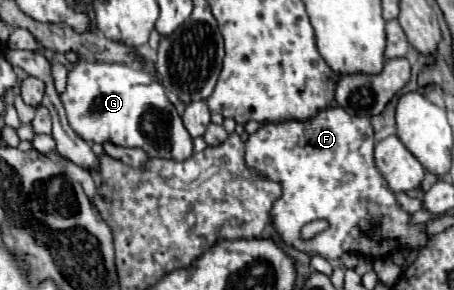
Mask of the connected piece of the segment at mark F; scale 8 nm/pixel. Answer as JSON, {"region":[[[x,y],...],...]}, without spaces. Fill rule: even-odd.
{"region":[[[338,106],[320,110],[310,122],[290,120],[282,124],[264,124],[264,128],[250,134],[250,138],[246,140],[246,164],[270,180],[282,182],[284,194],[280,196],[280,200],[274,202],[272,216],[280,232],[280,238],[298,250],[304,252],[316,250],[328,260],[336,260],[344,252],[354,252],[360,256],[372,254],[384,258],[400,246],[420,248],[426,244],[428,236],[424,234],[424,224],[412,226],[408,222],[410,214],[398,206],[394,192],[386,188],[374,164],[374,130],[366,116],[352,116]],[[318,218],[328,220],[330,226],[324,232],[316,234],[314,238],[304,240],[300,236],[302,226]]]}

